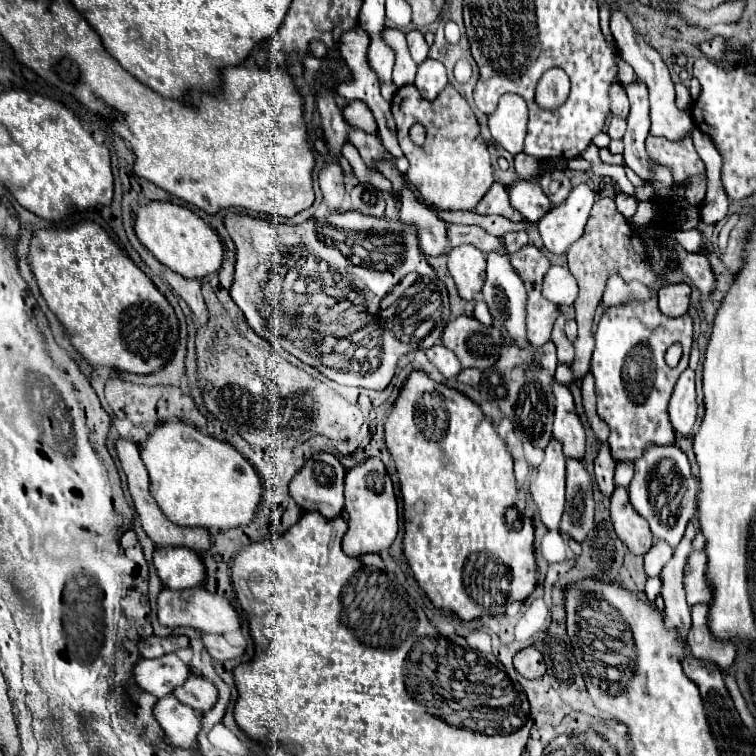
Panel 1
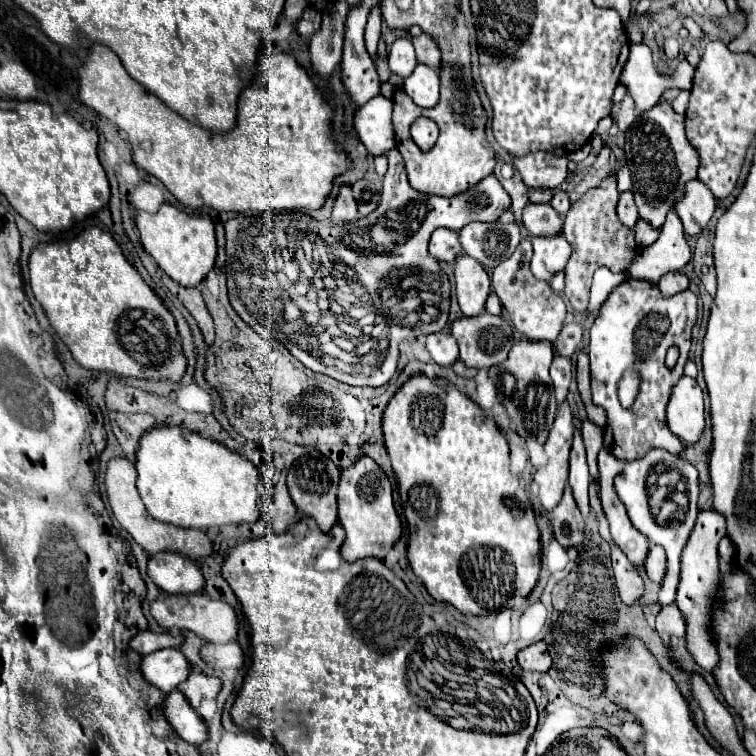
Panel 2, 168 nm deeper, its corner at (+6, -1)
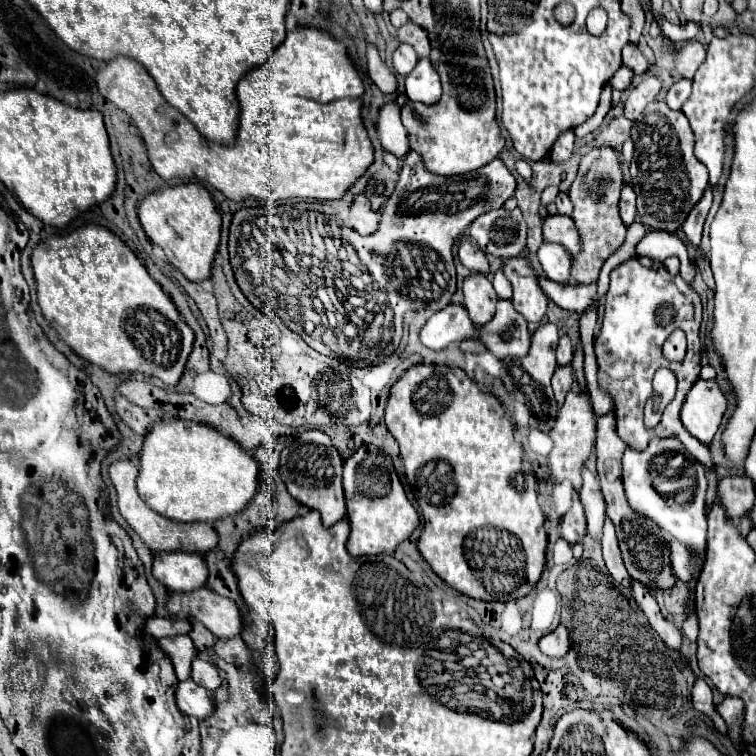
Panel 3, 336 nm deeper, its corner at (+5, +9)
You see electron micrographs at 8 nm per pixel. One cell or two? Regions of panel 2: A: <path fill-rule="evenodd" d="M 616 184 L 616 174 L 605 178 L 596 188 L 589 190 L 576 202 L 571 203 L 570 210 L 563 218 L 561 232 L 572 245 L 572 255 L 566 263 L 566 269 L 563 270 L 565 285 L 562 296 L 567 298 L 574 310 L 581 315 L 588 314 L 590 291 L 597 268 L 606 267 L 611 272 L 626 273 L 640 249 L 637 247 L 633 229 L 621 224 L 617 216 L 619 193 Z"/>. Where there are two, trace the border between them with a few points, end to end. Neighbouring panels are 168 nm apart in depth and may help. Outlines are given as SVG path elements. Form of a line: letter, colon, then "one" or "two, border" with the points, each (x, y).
A: one

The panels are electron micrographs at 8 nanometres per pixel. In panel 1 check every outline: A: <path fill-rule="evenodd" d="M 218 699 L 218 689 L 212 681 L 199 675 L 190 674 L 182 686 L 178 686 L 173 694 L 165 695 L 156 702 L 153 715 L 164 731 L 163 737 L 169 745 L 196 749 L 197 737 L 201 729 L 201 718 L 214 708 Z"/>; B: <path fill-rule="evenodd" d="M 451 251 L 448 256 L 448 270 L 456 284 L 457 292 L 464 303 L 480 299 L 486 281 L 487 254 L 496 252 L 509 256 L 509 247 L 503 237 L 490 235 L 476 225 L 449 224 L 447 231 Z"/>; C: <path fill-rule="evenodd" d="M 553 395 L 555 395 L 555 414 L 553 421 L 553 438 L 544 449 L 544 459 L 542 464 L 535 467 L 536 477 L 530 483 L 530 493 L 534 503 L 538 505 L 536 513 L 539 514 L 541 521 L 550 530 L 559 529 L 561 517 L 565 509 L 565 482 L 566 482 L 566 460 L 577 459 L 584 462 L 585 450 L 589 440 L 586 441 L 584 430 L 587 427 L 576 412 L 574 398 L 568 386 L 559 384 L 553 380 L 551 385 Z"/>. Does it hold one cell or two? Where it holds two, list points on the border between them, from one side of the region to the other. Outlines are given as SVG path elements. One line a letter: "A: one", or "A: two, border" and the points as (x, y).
A: two, border (173, 693), (181, 702), (191, 706), (201, 715)
B: two, border (451, 248), (466, 243), (476, 246), (486, 254)
C: two, border (553, 438), (556, 438), (561, 443), (562, 453), (567, 458)

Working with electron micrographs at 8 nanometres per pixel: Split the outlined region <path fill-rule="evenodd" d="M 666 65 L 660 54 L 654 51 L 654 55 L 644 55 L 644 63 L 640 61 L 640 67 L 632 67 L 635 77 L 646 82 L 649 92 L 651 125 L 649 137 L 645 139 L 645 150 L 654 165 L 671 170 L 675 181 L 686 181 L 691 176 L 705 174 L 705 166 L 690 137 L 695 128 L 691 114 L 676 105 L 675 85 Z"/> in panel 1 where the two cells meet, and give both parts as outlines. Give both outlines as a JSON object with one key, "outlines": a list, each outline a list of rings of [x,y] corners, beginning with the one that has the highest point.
{"outlines":[[[[654,51],[654,55],[644,55],[644,63],[640,61],[640,67],[632,67],[632,69],[636,74],[635,77],[646,82],[648,87],[651,121],[649,136],[667,139],[667,142],[681,142],[686,136],[691,135],[695,126],[690,112],[679,109],[675,103],[675,85],[666,65],[660,54]]],[[[649,136],[645,139],[645,150],[654,165],[671,170],[675,181],[686,181],[691,176],[705,174],[704,162],[692,142],[690,136],[681,142]]]]}

